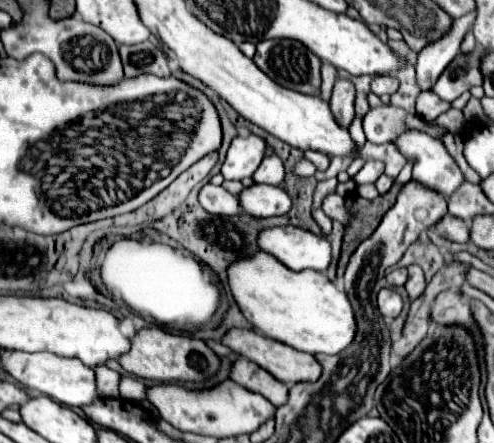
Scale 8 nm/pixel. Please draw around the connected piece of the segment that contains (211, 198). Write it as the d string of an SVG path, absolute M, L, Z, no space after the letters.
M205 184L199 190L199 204L209 214L219 214L219 216L235 216L235 214L239 214L239 200L237 200L237 196L229 194L223 186Z

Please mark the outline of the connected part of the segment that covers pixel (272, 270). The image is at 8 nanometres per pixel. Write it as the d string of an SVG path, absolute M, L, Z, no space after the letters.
M255 252L227 266L227 280L233 300L253 328L291 348L309 354L341 352L355 336L355 316L347 294L341 292L323 272L295 272L267 252Z

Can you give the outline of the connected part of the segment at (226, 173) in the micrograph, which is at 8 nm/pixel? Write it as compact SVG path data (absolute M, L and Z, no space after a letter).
M255 134L233 138L221 168L223 178L243 180L247 176L253 176L253 172L257 170L257 166L265 156L265 148L267 148L267 142Z

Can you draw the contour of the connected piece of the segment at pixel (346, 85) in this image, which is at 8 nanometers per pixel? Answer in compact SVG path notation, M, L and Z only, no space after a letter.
M337 78L329 106L331 106L331 112L333 112L335 120L337 120L337 124L343 126L343 128L349 128L353 118L355 118L353 102L355 102L355 88L353 88L353 84L349 80Z

